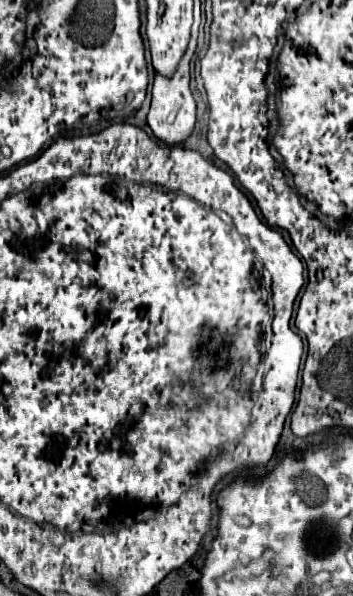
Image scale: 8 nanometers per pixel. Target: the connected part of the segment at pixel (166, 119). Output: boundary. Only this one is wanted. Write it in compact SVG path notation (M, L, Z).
M192 28L192 40L190 46L186 50L186 56L180 62L178 72L172 78L162 78L156 74L154 80L154 88L152 88L152 106L148 112L148 126L152 128L154 136L158 140L162 140L168 146L176 146L186 142L186 138L192 134L194 130L194 122L196 122L196 102L192 98L190 92L190 58L196 50L196 38L198 38L198 28Z

